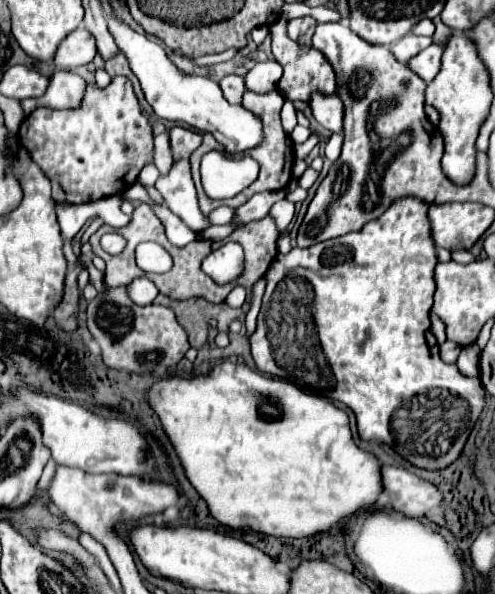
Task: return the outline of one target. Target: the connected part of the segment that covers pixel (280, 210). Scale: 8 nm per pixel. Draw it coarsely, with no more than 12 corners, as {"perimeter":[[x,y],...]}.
{"perimeter":[[280,199],[272,205],[270,217],[276,221],[278,235],[294,217],[294,203]]}

